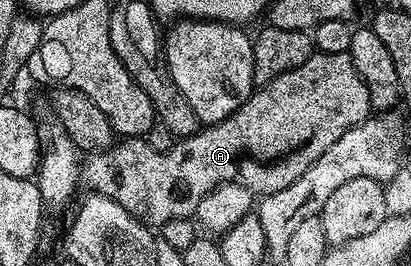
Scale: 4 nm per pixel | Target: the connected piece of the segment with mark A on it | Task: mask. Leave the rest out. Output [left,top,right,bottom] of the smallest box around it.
[81,51,372,227]

